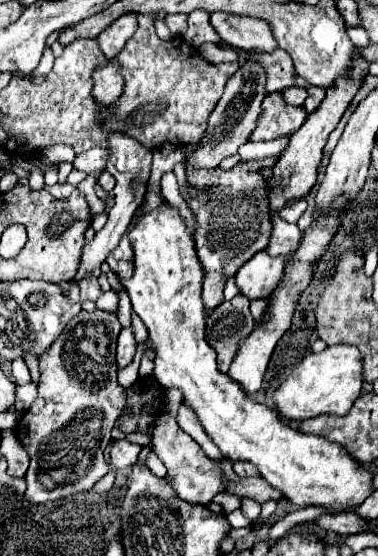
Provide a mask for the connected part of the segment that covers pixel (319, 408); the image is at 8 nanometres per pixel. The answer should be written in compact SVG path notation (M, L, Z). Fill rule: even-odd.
M353 345L327 347L321 353L303 357L299 367L273 393L279 415L289 421L305 421L317 415L347 415L361 395L361 359L359 349Z

